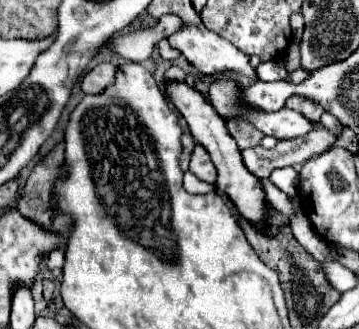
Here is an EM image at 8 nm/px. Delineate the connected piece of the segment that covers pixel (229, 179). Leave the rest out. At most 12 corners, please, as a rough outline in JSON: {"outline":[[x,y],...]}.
{"outline":[[170,82],[170,102],[208,150],[214,186],[258,230],[270,202],[246,170],[226,122],[204,96]]}

